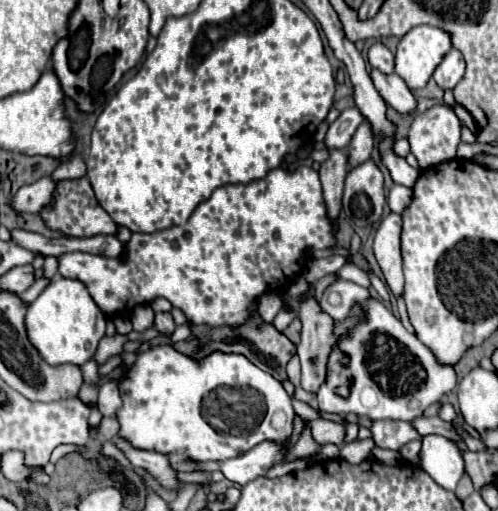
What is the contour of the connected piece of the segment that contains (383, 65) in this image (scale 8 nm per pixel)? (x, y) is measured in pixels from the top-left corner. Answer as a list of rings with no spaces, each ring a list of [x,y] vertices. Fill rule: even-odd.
[[[375,42],[369,48],[369,64],[385,74],[391,74],[393,72],[393,52],[383,42]]]

